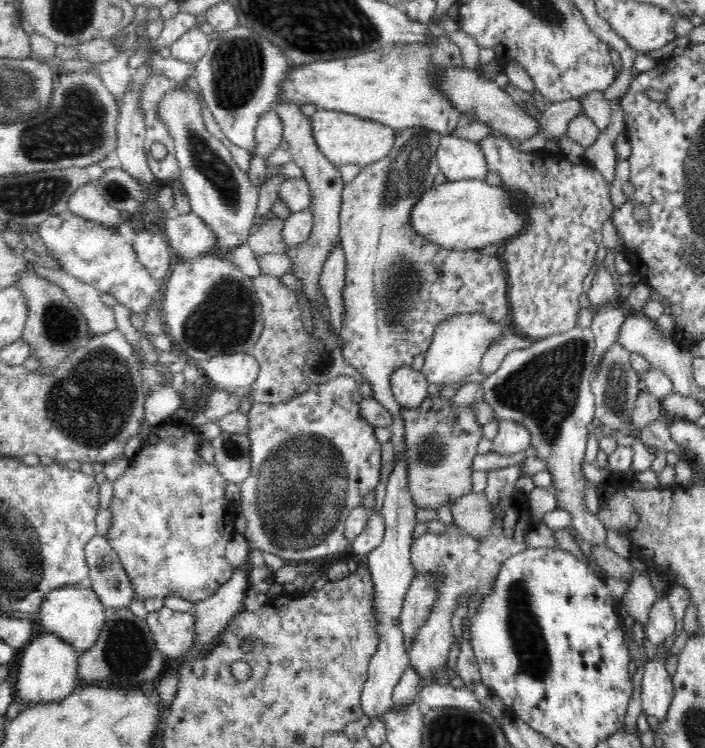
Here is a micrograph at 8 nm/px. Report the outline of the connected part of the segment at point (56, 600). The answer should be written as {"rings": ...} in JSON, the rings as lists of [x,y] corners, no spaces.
{"rings":[[[88,583],[74,584],[48,592],[35,618],[44,625],[46,632],[68,642],[79,655],[88,652],[98,640],[106,620],[104,605]]]}

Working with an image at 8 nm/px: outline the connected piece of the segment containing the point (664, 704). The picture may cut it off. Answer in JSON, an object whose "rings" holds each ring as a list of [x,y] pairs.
{"rings":[[[648,659],[641,683],[642,712],[664,720],[674,696],[673,678],[668,675],[664,661]]]}

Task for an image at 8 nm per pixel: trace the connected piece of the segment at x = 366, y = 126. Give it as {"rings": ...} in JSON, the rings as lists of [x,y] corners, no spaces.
{"rings":[[[320,109],[311,117],[311,127],[320,152],[337,168],[348,164],[362,168],[378,162],[391,151],[397,133],[393,128],[370,119]]]}

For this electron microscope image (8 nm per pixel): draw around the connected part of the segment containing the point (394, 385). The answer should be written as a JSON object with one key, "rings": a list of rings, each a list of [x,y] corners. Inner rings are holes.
{"rings":[[[410,367],[397,368],[389,376],[389,385],[396,402],[408,408],[417,407],[427,397],[426,375]]]}

